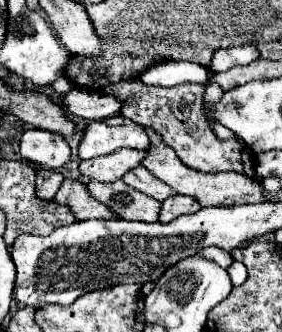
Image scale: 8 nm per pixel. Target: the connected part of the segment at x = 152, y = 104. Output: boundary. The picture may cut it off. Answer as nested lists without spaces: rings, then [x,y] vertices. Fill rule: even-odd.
[[[140,78],[122,80],[102,89],[103,92],[113,94],[123,101],[120,113],[124,117],[138,122],[140,126],[154,128],[162,136],[162,140],[174,148],[174,152],[186,166],[202,172],[232,170],[254,178],[254,162],[256,162],[254,152],[244,144],[240,144],[238,140],[218,140],[216,134],[206,124],[202,102],[204,90],[206,86],[196,82],[186,82],[172,88],[154,88],[146,86]]]

